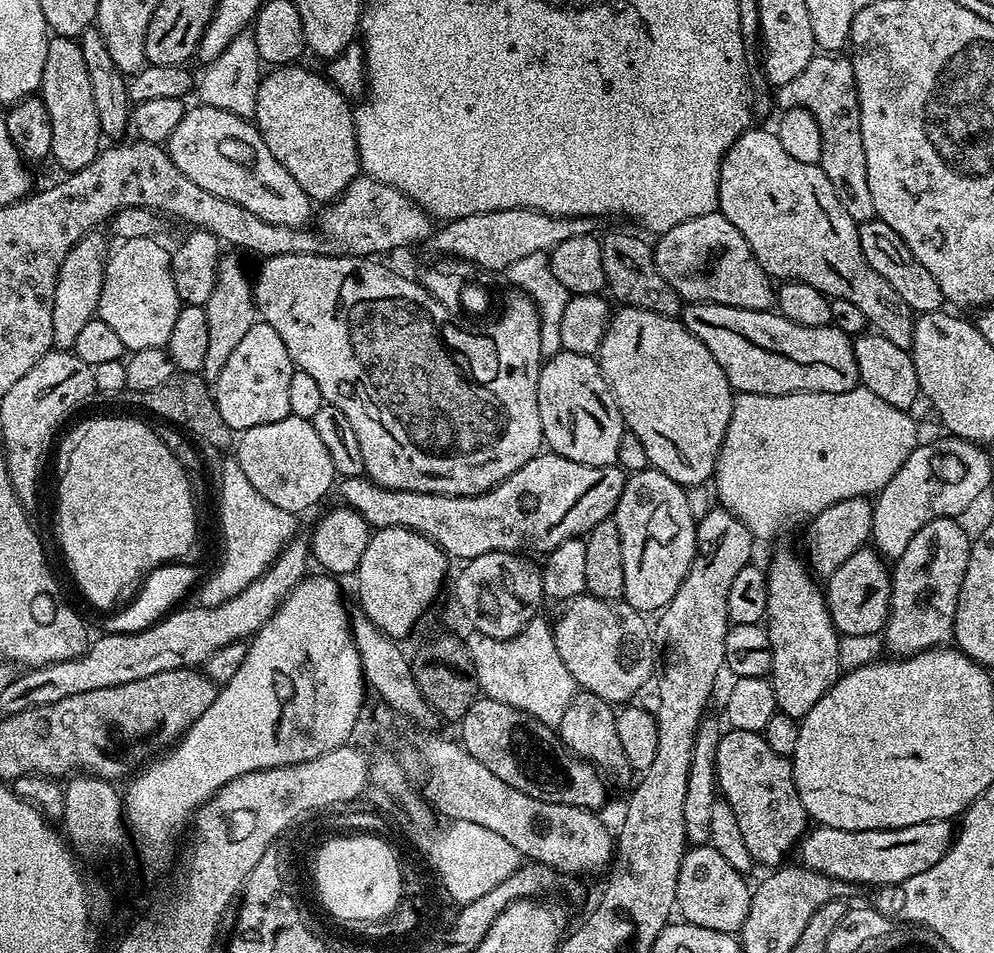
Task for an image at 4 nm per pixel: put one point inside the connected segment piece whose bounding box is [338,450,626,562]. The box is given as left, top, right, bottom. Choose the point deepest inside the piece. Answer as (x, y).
(551, 500)

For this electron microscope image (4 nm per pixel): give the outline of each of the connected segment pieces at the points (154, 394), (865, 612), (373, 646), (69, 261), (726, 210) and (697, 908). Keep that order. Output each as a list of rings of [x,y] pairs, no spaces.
[[[177,374],[170,382],[158,386],[158,390],[149,392],[128,392],[126,398],[132,404],[161,416],[161,421],[167,422],[197,441],[205,440],[212,448],[231,449],[234,444],[234,433],[226,422],[222,422],[222,414],[218,414],[218,406],[209,381],[200,374]]]
[[[872,546],[850,554],[850,558],[846,558],[846,562],[826,580],[828,613],[841,637],[883,633],[891,598],[892,573],[884,557]]]
[[[363,614],[353,615],[350,623],[352,625],[354,646],[358,650],[362,662],[364,679],[367,687],[371,691],[373,688],[380,695],[379,703],[392,709],[397,717],[404,719],[405,716],[406,719],[413,720],[413,722],[408,722],[419,726],[421,729],[435,729],[435,724],[438,724],[436,711],[429,706],[426,698],[422,698],[420,680],[418,676],[412,673],[412,668],[408,665],[403,650],[396,645],[399,643],[382,630],[378,630],[378,626],[374,626],[374,622],[370,622],[370,618],[366,618]]]
[[[93,230],[83,236],[71,248],[60,267],[58,282],[55,283],[53,309],[54,346],[59,351],[69,351],[78,340],[80,331],[99,311],[104,270],[110,250],[99,232]]]
[[[749,127],[747,132],[743,132],[724,156],[718,182],[719,212],[734,222],[734,226],[738,226],[754,258],[758,258],[769,277],[780,282],[806,282],[806,286],[814,286],[814,290],[832,300],[845,300],[858,306],[875,331],[890,338],[894,346],[911,349],[916,316],[912,308],[902,302],[894,286],[890,286],[890,282],[886,282],[886,278],[882,278],[882,274],[878,274],[878,270],[866,262],[866,254],[862,254],[860,245],[858,221],[850,218],[842,202],[838,202],[838,194],[834,194],[830,178],[826,178],[819,164],[790,158],[782,142],[778,142],[775,131],[768,129],[767,132],[764,128],[756,127]]]
[[[692,846],[685,851],[682,866],[678,870],[676,908],[685,921],[706,930],[739,933],[750,910],[752,888],[747,884],[745,873],[734,870],[718,850],[711,846]]]

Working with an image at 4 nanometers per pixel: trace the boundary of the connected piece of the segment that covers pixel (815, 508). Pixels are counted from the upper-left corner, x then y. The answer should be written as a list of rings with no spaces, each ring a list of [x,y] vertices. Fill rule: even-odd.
[[[857,386],[854,390],[846,390],[842,394],[833,396],[821,396],[819,394],[793,394],[791,396],[767,396],[766,394],[750,394],[749,392],[736,392],[732,401],[732,413],[730,422],[726,426],[726,438],[720,447],[720,453],[716,459],[714,473],[714,485],[716,484],[716,496],[721,505],[733,512],[739,520],[752,532],[757,541],[768,540],[775,532],[783,530],[787,524],[796,524],[800,519],[811,518],[818,515],[826,506],[834,506],[834,502],[842,502],[846,498],[855,496],[871,497],[880,491],[898,474],[902,462],[916,449],[918,437],[916,437],[916,424],[908,417],[909,413],[902,408],[890,406],[890,402],[882,402],[882,398],[870,396],[863,386]]]

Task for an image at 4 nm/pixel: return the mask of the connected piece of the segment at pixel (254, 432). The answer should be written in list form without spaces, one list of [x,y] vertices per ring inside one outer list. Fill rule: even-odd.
[[[291,414],[282,418],[282,422],[266,422],[266,426],[254,426],[239,433],[234,459],[262,498],[293,514],[314,507],[331,488],[333,491],[338,480],[330,453],[322,446],[322,438],[318,438],[311,420]]]

